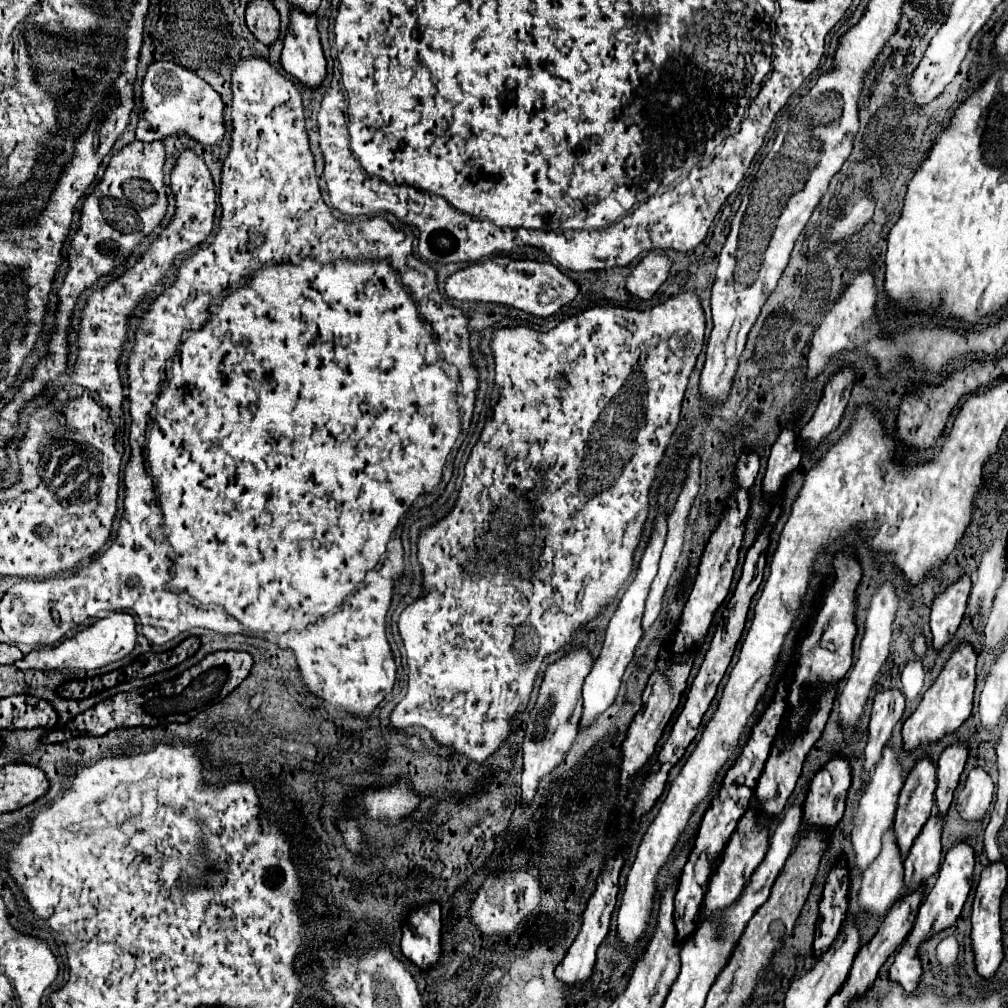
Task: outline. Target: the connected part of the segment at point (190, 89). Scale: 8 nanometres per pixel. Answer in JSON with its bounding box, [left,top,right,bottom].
[136,60,226,146]

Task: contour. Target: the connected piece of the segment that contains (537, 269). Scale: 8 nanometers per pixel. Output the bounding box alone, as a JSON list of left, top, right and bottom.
[446,256,578,318]

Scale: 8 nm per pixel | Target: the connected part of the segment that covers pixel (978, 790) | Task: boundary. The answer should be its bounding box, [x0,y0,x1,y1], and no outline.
[956,768,994,820]

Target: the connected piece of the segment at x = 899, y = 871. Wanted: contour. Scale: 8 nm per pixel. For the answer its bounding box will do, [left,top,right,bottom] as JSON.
[860,828,904,916]

